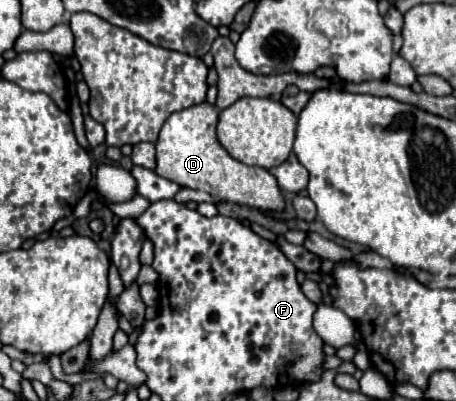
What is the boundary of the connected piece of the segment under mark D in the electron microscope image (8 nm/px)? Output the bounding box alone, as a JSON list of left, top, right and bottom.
[156,101,284,211]

